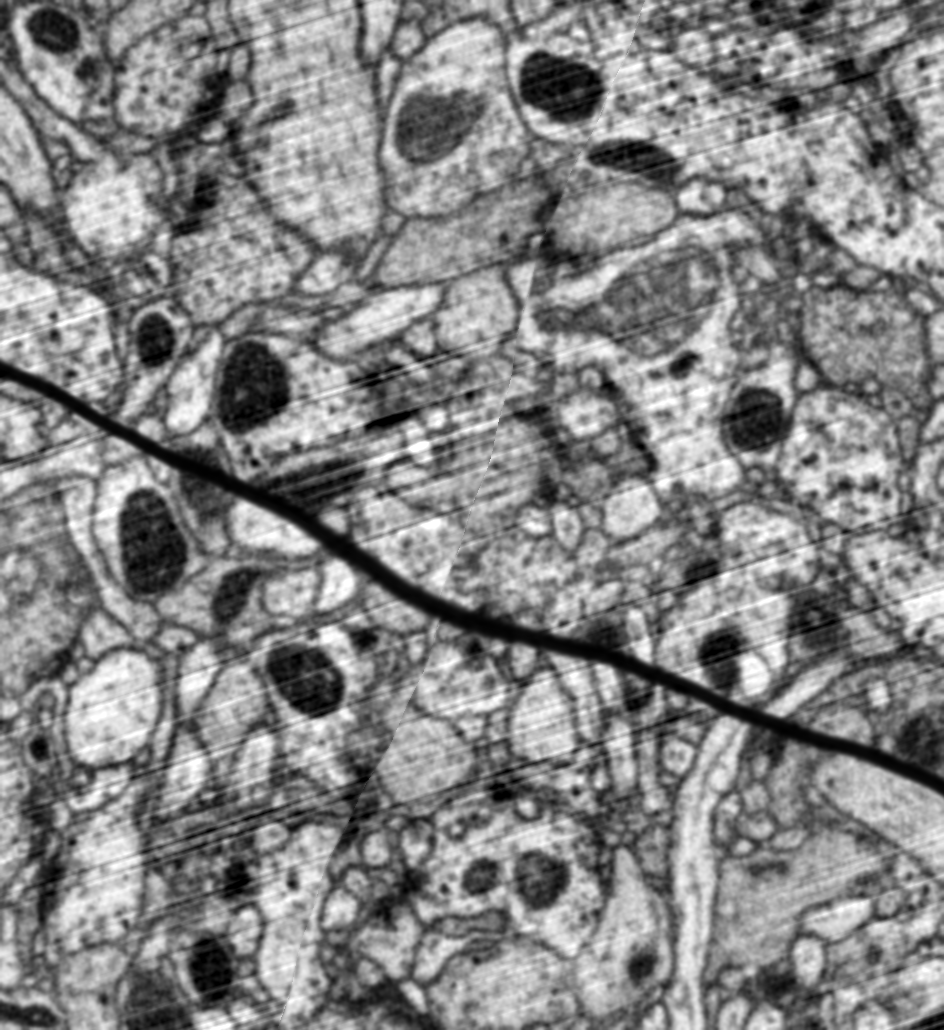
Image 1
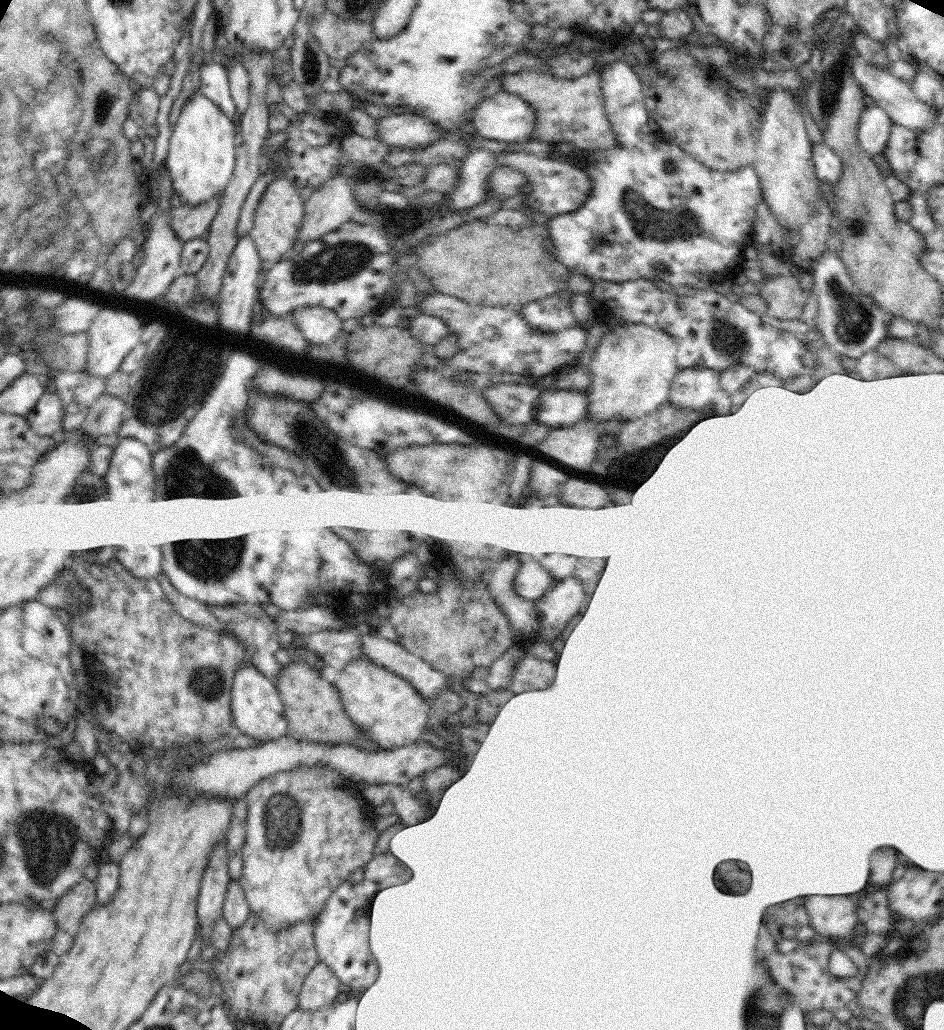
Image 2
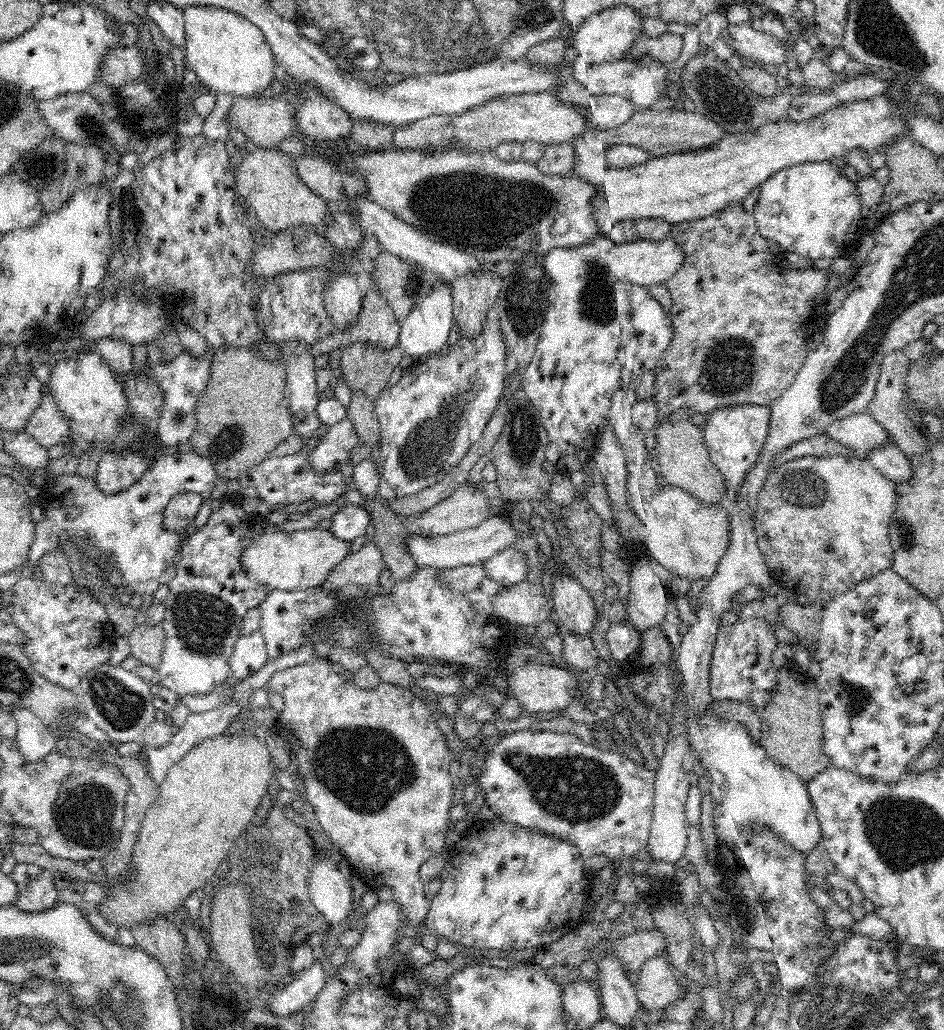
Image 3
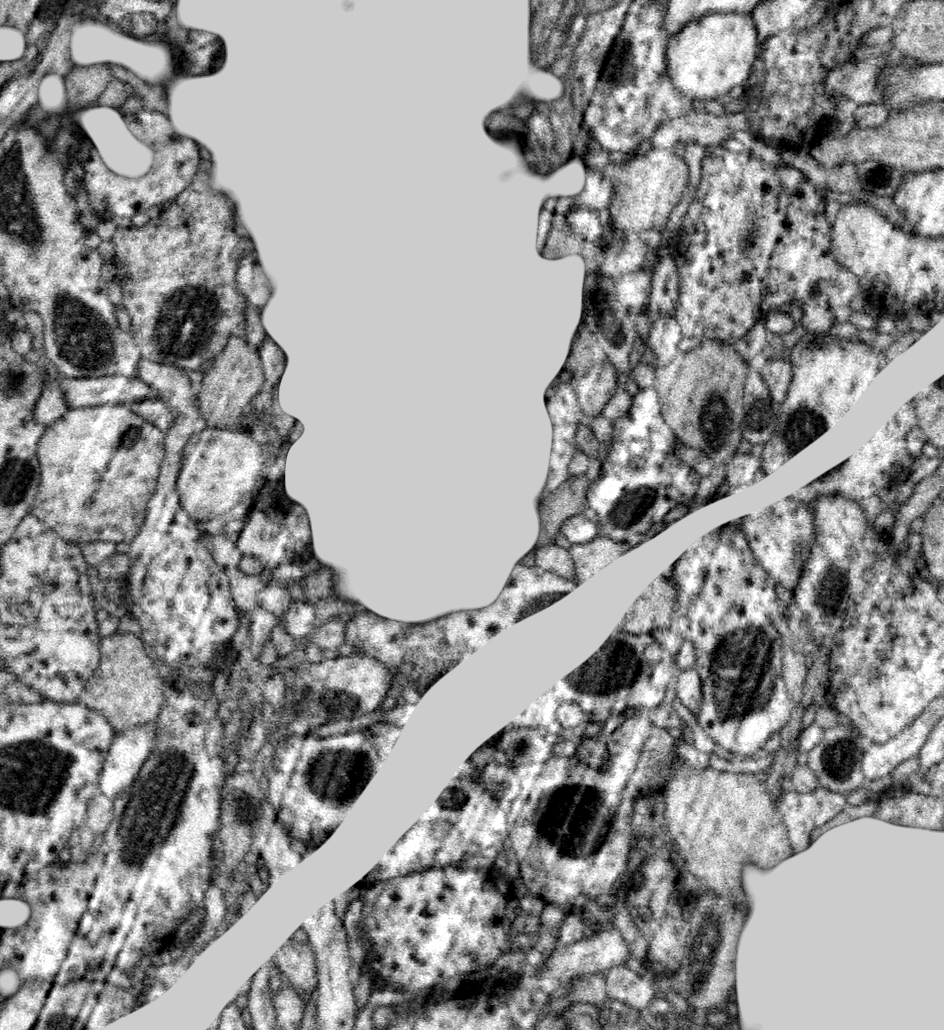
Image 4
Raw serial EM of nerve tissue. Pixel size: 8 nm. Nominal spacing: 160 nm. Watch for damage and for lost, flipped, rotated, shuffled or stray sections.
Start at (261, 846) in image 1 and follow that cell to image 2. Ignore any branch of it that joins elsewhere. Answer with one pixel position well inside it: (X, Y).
(403, 130)

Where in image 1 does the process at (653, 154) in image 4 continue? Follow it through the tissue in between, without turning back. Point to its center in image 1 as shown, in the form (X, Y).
(238, 701)

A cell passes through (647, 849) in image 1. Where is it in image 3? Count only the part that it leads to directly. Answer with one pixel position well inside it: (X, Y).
(146, 640)

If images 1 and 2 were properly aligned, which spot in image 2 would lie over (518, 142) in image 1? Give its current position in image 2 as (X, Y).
(363, 852)

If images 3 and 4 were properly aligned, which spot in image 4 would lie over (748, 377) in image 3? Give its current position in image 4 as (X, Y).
(170, 336)

